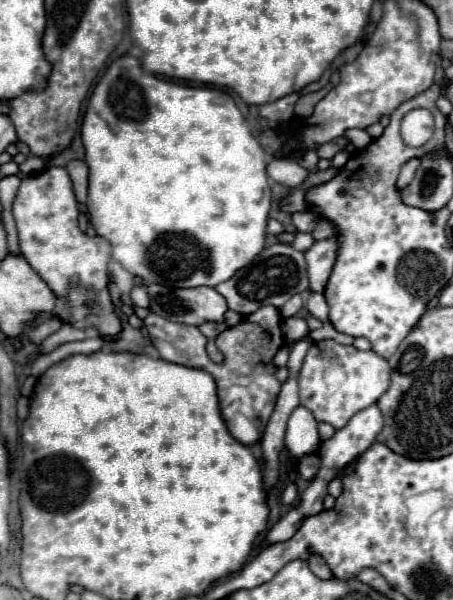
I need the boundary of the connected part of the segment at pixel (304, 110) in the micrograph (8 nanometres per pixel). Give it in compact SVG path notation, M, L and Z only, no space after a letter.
M326 86L326 88L322 88L322 90L318 90L318 92L310 92L310 94L302 96L302 98L296 102L296 116L300 116L300 118L310 116L310 112L314 110L314 106L326 96L328 90L330 90L330 88Z

